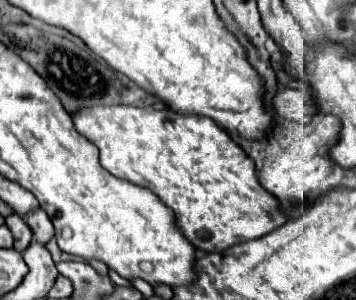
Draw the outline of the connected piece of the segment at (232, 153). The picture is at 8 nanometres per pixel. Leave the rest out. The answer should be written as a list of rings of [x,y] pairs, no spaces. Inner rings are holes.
[[[102,106],[84,108],[78,116],[72,116],[72,120],[76,130],[98,146],[102,168],[116,178],[154,192],[174,210],[180,230],[202,252],[222,252],[238,242],[260,238],[288,220],[280,210],[278,200],[260,184],[254,162],[212,118],[182,116],[172,110],[148,110],[136,106]]]

